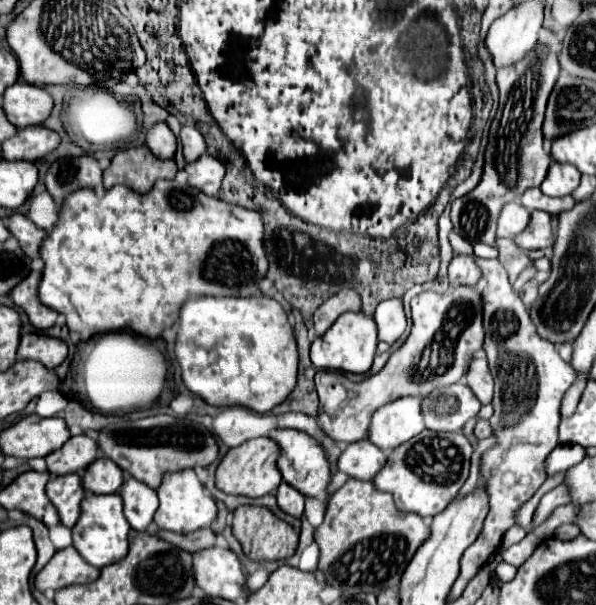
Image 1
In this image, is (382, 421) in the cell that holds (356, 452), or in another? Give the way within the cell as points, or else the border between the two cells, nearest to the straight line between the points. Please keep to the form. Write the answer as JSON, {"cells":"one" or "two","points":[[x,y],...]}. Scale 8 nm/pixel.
{"cells":"two","points":[[368,438],[370,439],[371,443],[374,443],[374,446],[380,447],[382,450],[385,450],[388,453]]}

